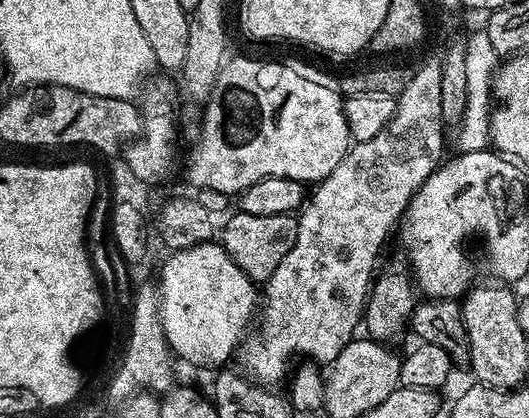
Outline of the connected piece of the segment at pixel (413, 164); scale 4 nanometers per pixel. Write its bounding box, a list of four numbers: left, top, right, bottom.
[237,59,444,387]

